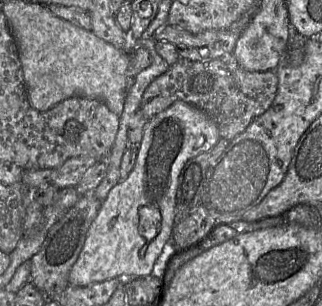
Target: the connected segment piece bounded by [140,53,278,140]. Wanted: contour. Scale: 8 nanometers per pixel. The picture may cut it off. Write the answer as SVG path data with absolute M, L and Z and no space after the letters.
M232 53L209 61L180 58L145 90L140 111L149 121L176 101L187 102L205 112L218 126L219 135L233 140L272 104L278 90L275 71L250 72L240 67Z

